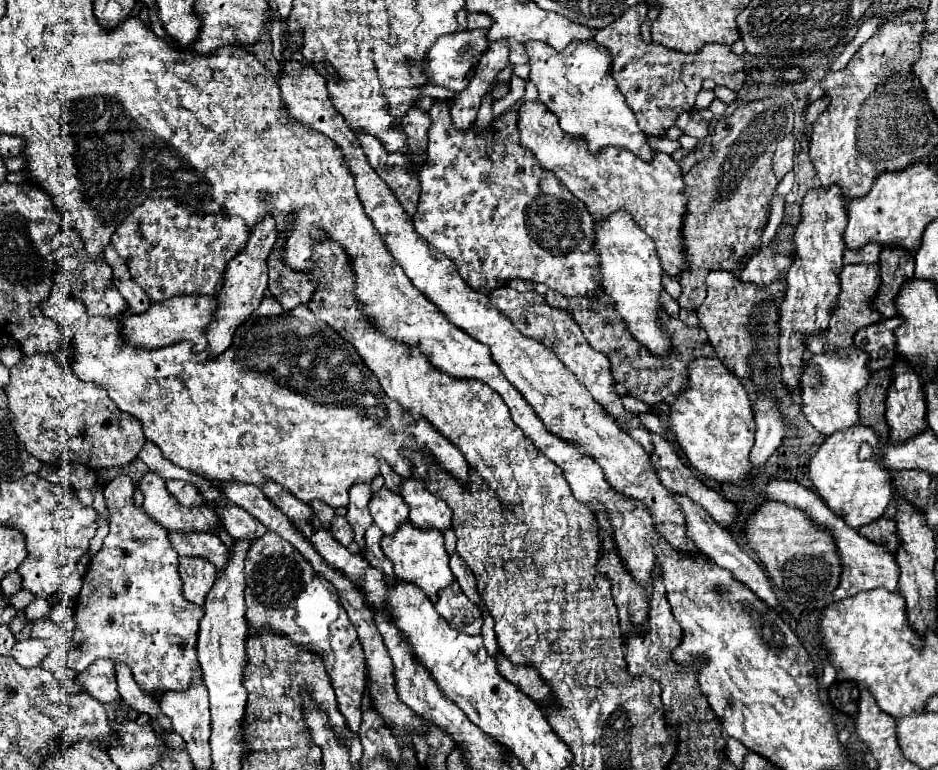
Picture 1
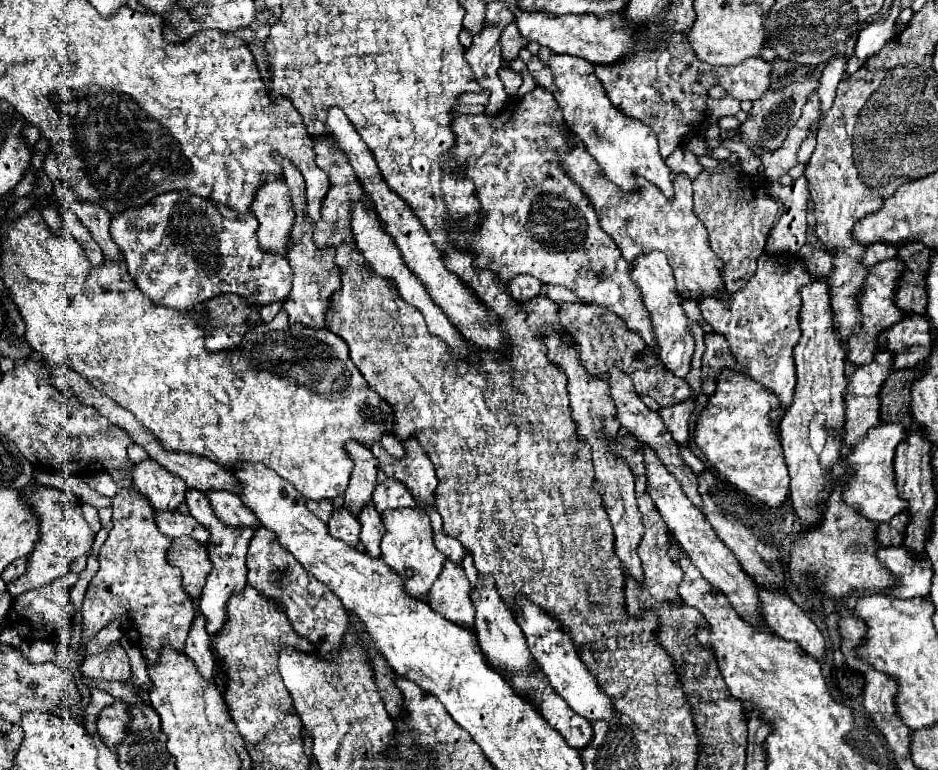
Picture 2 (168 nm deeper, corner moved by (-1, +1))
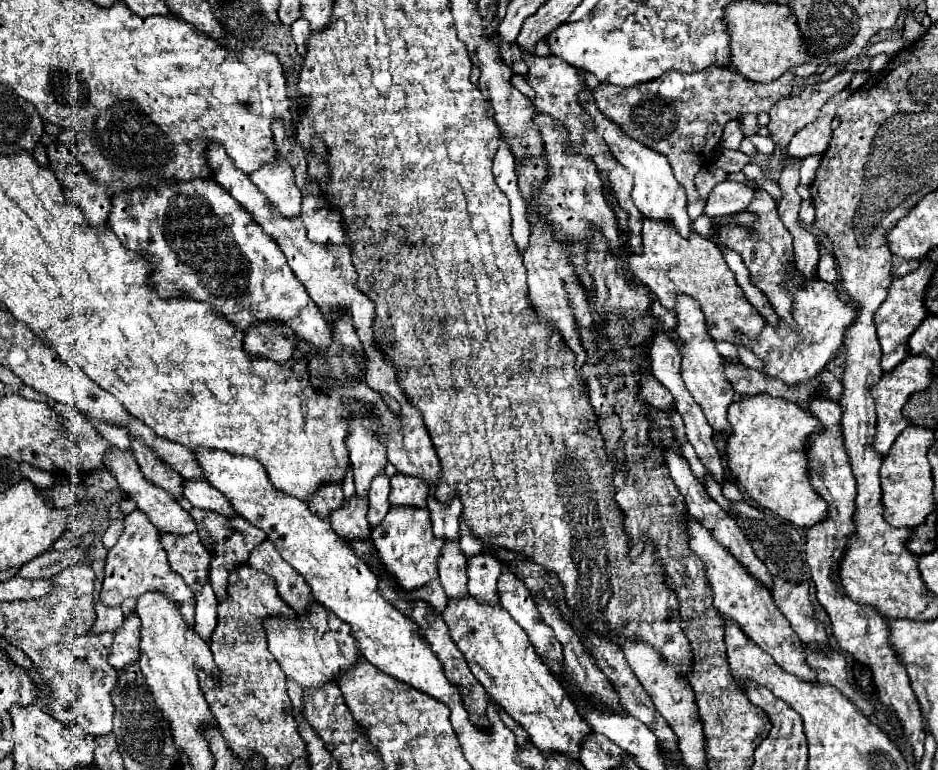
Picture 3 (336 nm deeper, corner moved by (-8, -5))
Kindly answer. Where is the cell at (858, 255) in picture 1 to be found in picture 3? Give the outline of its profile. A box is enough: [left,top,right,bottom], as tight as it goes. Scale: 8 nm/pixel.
[892,256,918,276]

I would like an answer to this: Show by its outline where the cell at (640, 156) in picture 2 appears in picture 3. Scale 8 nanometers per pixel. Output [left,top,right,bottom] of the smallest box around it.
[580,92,692,236]

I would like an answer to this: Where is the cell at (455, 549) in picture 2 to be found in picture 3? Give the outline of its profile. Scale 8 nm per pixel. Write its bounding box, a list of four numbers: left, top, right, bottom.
[428,498,462,540]

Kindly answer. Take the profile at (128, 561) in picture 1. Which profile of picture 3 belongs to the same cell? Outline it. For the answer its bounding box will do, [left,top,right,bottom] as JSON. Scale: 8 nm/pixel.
[100,510,194,624]

